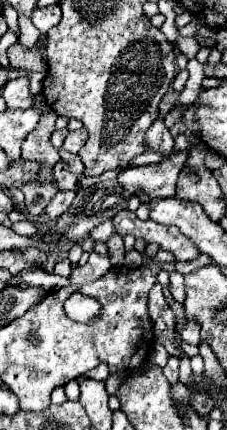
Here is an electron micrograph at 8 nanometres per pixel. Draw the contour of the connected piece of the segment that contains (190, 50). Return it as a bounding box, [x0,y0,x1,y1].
[177,38,199,60]

